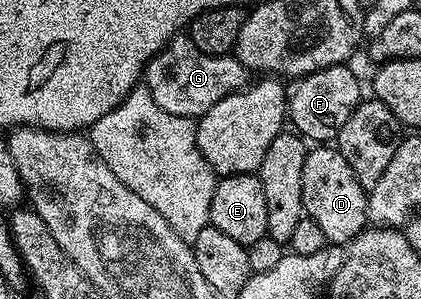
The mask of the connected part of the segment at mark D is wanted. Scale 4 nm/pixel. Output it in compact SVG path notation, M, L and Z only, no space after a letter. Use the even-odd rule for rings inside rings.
M318 144L307 149L304 168L300 172L302 208L305 217L316 220L327 243L348 244L357 234L367 229L366 199L368 191L356 180L348 160L330 144Z

